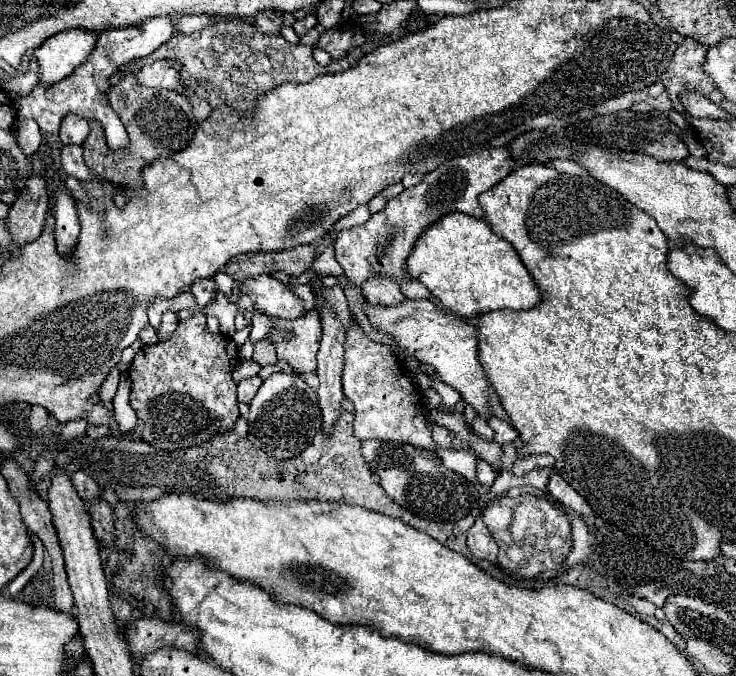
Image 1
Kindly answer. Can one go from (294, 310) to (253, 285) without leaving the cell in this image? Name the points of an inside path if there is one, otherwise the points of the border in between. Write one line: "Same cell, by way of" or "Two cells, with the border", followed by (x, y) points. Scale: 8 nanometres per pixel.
Same cell, by way of (296, 302), (269, 295)

